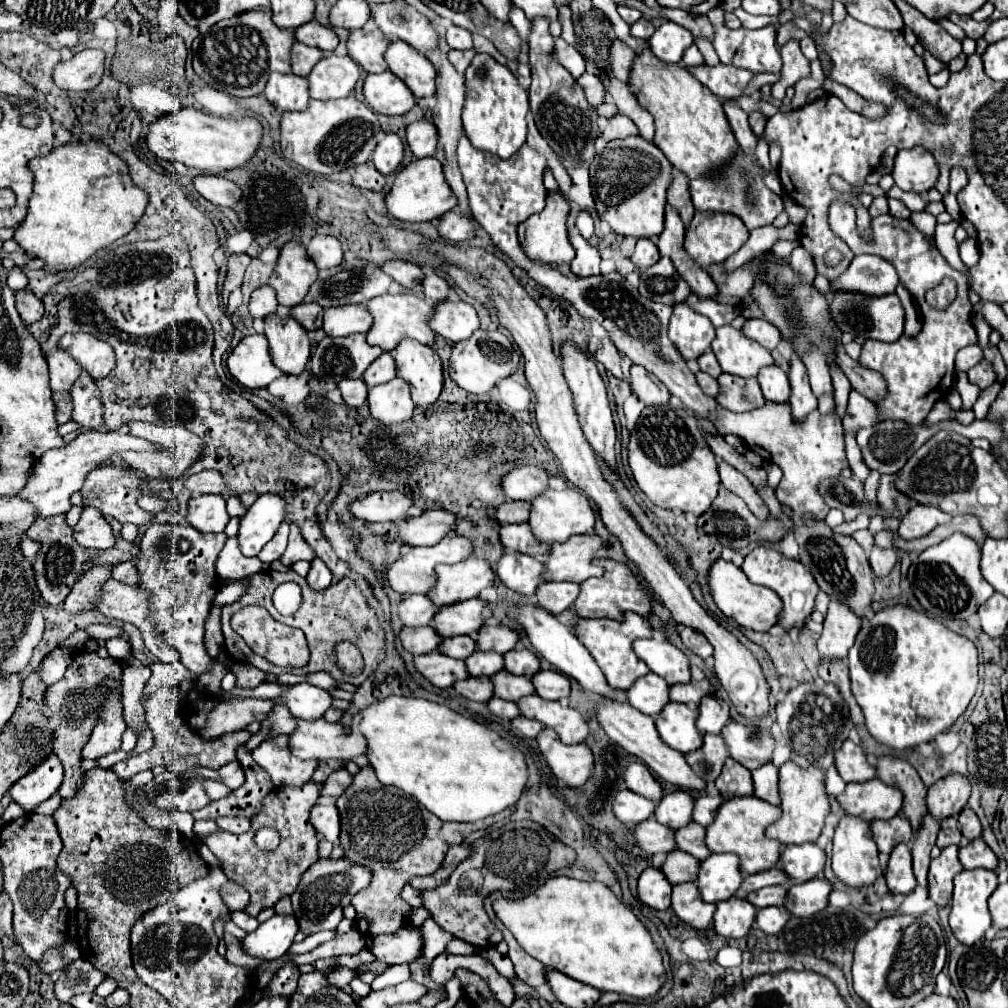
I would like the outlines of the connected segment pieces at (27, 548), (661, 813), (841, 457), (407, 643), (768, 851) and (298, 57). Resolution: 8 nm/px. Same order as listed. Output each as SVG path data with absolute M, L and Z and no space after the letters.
M26 533L18 537L18 543L20 543L20 551L22 551L22 555L26 557L26 561L32 563L32 561L34 561L34 555L38 553L38 543L34 543L32 539L28 539Z
M670 791L664 793L660 803L656 805L654 819L670 829L684 827L690 823L690 813L694 807L694 797L688 791Z
M766 401L764 407L748 411L748 413L734 413L718 405L714 427L720 435L726 435L726 433L738 435L748 449L758 453L764 461L772 461L782 469L784 479L776 487L776 497L784 507L792 511L794 521L808 527L824 521L830 507L820 497L816 485L822 477L840 475L840 471L848 467L846 451L844 451L842 421L836 417L836 413L820 415L818 411L814 411L814 415L810 415L810 419L802 423L802 427L794 427L794 421L790 419L788 403L782 405L782 403Z
M430 625L428 627L404 627L400 631L400 641L402 641L402 647L410 651L412 655L424 655L424 653L434 651L438 643L442 641L442 637L438 637Z
M754 795L728 799L720 805L714 823L706 827L704 843L712 853L736 853L740 857L740 871L742 873L760 873L772 869L778 863L780 843L772 841L764 835L764 829L774 823L780 815L780 807L760 801Z
M294 43L292 51L290 51L290 63L292 63L292 73L306 77L312 67L324 57L324 53L320 49L302 45L302 43Z

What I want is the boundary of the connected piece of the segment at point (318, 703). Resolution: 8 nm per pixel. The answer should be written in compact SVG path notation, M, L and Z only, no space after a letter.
M308 683L288 685L284 687L280 697L288 711L300 719L320 719L324 711L332 705L332 697L328 691Z

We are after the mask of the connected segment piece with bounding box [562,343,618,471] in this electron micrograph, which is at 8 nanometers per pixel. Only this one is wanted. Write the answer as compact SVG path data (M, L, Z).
M564 343L564 347L562 347L562 367L564 367L566 381L570 385L570 391L574 395L574 401L576 401L576 407L578 407L578 415L582 419L582 429L586 431L586 439L590 441L590 445L596 451L596 455L602 461L606 461L606 465L612 471L618 471L616 453L614 453L616 429L614 429L614 421L612 421L610 403L608 403L608 397L606 397L606 385L604 385L602 377L598 375L598 369L596 369L594 361L588 355L584 355L582 351L578 351L576 345Z

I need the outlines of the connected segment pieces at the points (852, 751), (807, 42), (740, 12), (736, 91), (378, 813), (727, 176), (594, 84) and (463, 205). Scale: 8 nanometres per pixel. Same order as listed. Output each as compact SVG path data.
M846 739L842 747L834 753L834 765L846 783L870 781L872 777L876 777L876 769L868 763L864 749L850 739Z
M806 37L806 39L802 39L802 41L800 41L800 49L802 49L802 53L806 55L806 59L810 59L810 61L818 59L818 51L816 51L816 43L812 41L812 37Z
M741 7L735 9L733 13L739 18L743 27L748 29L759 29L767 25L779 26L779 20L777 16L754 16L747 14Z
M722 63L716 67L698 65L698 67L692 67L690 73L720 99L744 97L746 87L756 75L754 71L740 69L734 65L722 65Z
M362 767L360 773L354 775L352 785L338 797L336 807L340 813L340 847L344 851L344 859L372 871L370 885L352 897L352 905L358 911L356 929L366 937L394 933L402 927L404 917L410 913L410 905L400 899L400 891L412 875L430 875L442 865L446 851L452 845L462 843L468 833L486 829L516 811L512 805L496 817L478 823L446 823L432 815L412 795L406 795L396 787L382 785L372 767Z
M742 151L736 153L732 163L728 163L716 179L694 179L690 181L690 195L696 211L710 211L710 213L732 213L738 215L744 225L752 231L762 225L770 225L776 215L784 209L782 199L772 193L762 179L758 179L758 171L764 171L758 163L750 163Z
M586 71L586 73L576 81L576 85L582 87L582 91L584 91L584 95L586 95L586 101L588 101L590 105L600 105L600 103L606 99L604 85L602 85L602 81L598 79L598 75L594 75L594 73L588 73L588 71Z
M434 51L434 55L430 55L430 63L436 67L436 107L432 109L432 121L438 127L438 147L436 147L436 159L442 163L444 169L444 177L452 189L452 193L458 197L458 209L464 217L472 219L472 213L468 209L468 197L466 197L466 187L462 183L462 175L458 171L458 163L456 163L456 143L460 139L462 131L462 105L464 105L464 75L460 75L452 63L446 59L446 55L442 55L440 51Z

